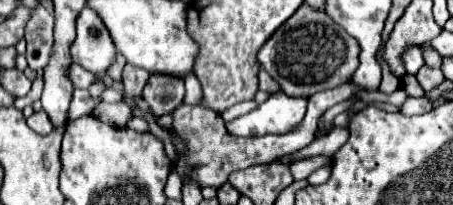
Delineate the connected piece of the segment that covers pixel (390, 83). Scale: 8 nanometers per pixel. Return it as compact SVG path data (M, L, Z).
M377 50L377 62L379 62L382 68L382 81L379 91L385 94L391 94L399 88L400 79L390 72L389 66L383 59L383 50Z

